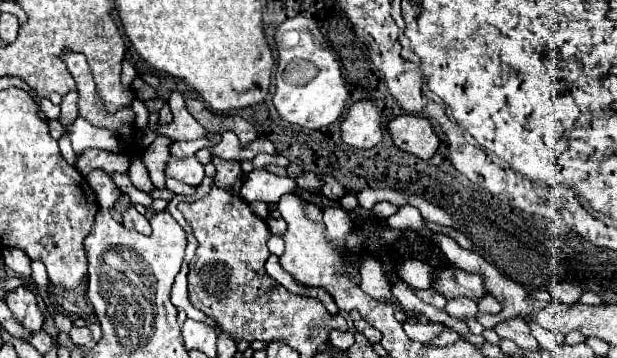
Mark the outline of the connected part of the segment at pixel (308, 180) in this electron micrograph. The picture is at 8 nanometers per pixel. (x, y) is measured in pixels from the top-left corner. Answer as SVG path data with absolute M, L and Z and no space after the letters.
M303 172L301 176L297 176L297 178L295 178L295 184L297 184L299 188L313 190L313 192L321 188L321 180L319 180L315 174L311 174L311 172Z

